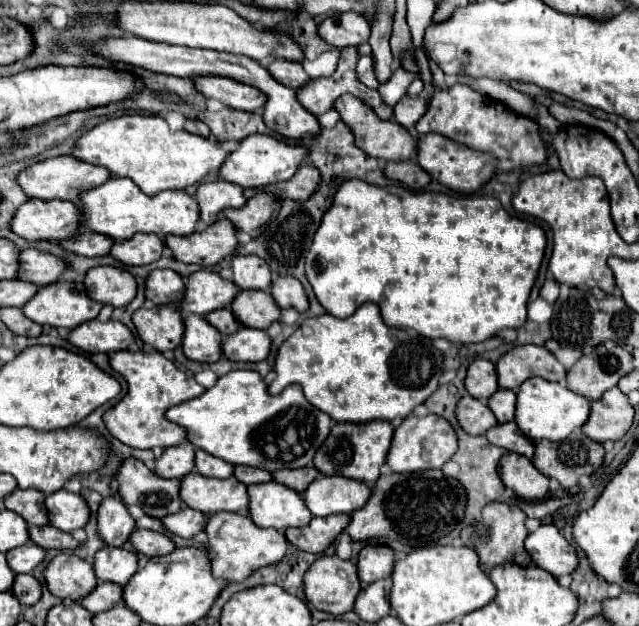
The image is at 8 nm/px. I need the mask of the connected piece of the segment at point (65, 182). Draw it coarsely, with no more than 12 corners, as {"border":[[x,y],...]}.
{"border":[[70,156],[24,168],[16,182],[28,198],[76,202],[106,182],[102,166]]}

